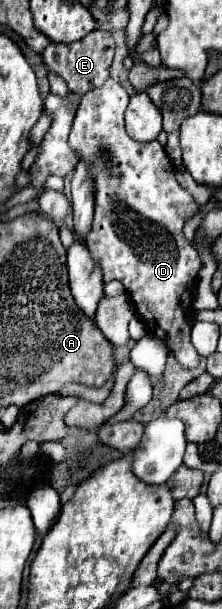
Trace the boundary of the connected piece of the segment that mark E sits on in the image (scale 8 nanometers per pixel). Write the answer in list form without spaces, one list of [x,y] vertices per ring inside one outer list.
[[[94,30],[86,38],[72,42],[72,44],[56,44],[56,46],[48,44],[48,48],[42,52],[42,56],[44,56],[46,66],[50,70],[54,70],[56,74],[60,74],[72,92],[82,96],[84,92],[98,88],[108,78],[108,68],[114,58],[114,38],[110,32]]]

